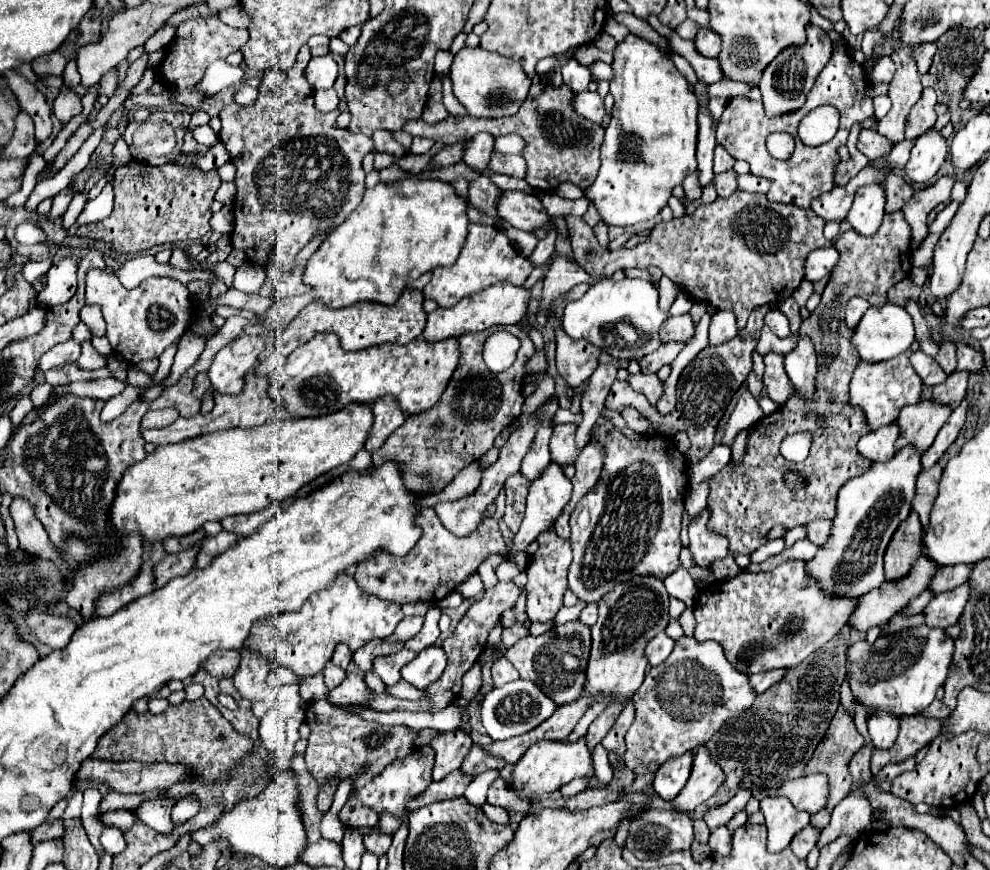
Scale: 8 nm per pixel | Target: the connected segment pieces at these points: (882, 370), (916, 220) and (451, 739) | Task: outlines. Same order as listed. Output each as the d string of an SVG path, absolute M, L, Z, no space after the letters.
M895 356L895 360L887 360L883 364L859 364L853 372L853 380L849 386L849 404L863 410L865 420L871 430L877 430L881 426L893 424L907 404L919 404L923 396L923 382L911 368L909 356Z
M941 176L933 186L919 190L911 196L911 200L901 208L907 224L911 226L911 240L913 244L921 244L925 240L927 232L927 216L933 208L949 200L953 188L953 178L951 176Z
M463 730L439 732L429 746L435 750L435 766L433 766L433 780L443 780L449 772L457 770L471 748L471 738Z

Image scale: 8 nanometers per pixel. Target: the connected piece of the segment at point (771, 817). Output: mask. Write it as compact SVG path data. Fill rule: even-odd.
M769 796L761 800L761 812L767 826L767 850L781 852L791 838L809 824L809 814L799 812L783 796Z

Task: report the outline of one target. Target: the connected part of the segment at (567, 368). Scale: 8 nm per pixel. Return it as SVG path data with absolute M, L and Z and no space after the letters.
M561 324L555 330L557 340L557 370L565 378L565 382L575 388L581 382L589 380L589 376L597 368L599 348L587 340L571 340L565 336Z

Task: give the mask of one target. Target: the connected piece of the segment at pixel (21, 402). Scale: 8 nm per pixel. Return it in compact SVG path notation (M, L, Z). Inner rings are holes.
M19 396L15 402L17 402L17 404L15 404L15 408L9 412L9 416L11 416L11 422L17 426L17 424L33 410L33 404L31 404L29 396Z

